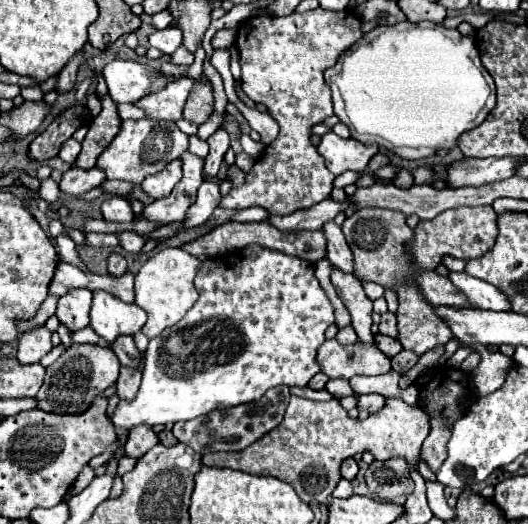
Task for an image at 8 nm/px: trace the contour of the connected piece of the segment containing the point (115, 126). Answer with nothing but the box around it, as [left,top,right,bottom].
[73,73,121,169]

